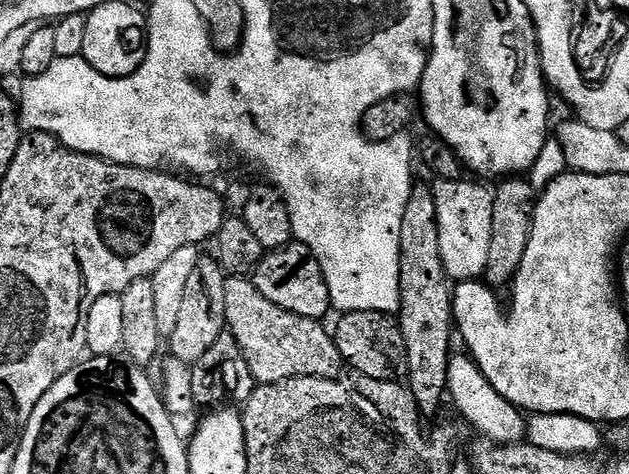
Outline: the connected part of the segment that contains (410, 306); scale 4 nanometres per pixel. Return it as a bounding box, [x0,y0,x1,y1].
[397,185,453,416]

